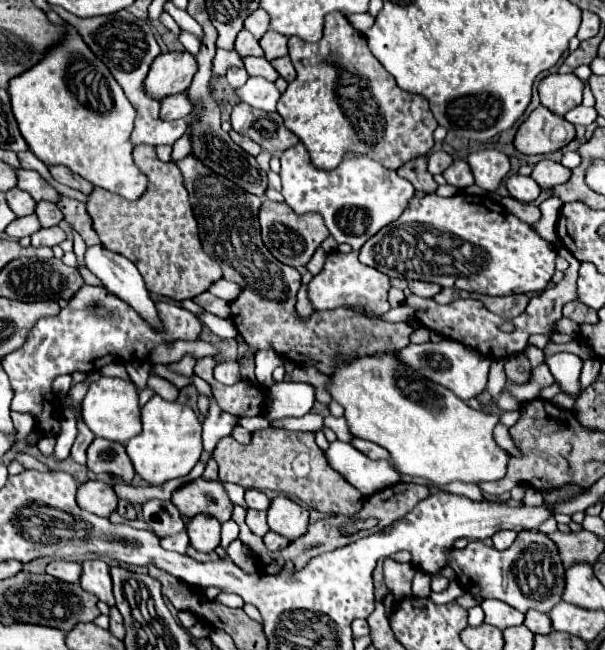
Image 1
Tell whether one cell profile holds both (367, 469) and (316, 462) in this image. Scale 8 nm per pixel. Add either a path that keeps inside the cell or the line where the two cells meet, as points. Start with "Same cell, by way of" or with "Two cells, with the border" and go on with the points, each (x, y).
Two cells, with the border (325, 451), (328, 463), (365, 497)

